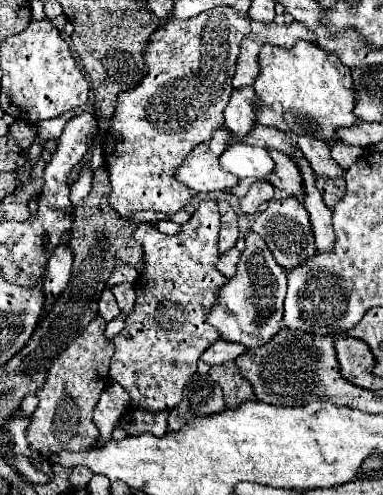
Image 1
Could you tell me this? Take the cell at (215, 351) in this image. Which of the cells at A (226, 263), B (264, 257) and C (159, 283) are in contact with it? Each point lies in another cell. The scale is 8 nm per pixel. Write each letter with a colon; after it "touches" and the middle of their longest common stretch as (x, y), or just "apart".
A: apart
B: touches (235, 342)
C: touches (209, 346)

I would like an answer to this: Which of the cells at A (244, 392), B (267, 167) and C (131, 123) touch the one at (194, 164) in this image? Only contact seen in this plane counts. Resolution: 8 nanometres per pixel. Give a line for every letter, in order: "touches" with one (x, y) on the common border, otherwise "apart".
A: apart
B: touches (221, 165)
C: touches (185, 159)

